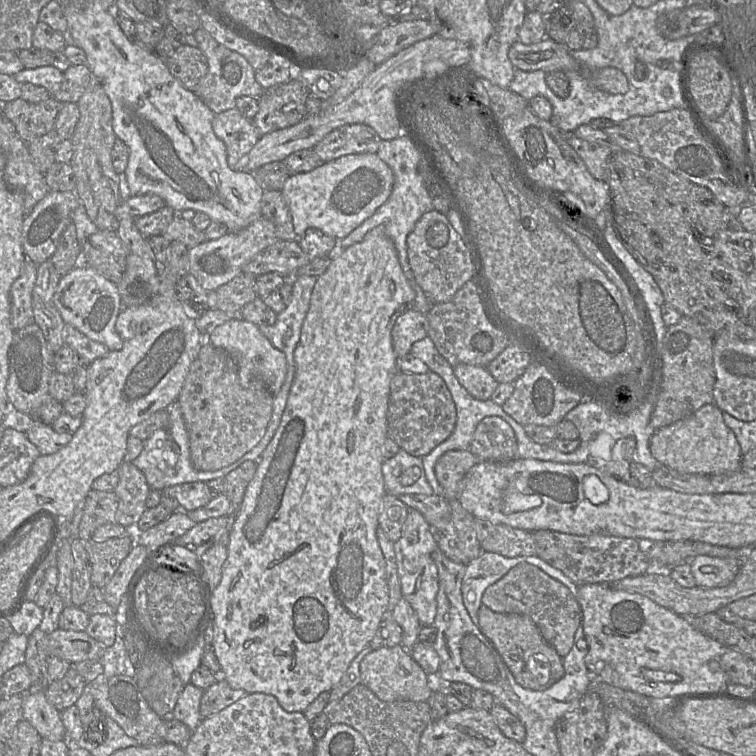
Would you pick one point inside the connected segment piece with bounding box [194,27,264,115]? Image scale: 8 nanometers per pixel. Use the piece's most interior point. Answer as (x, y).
(230, 76)

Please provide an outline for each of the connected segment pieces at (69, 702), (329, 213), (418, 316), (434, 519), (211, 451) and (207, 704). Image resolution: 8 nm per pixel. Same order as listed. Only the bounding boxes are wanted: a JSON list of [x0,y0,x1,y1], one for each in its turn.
[[45,666,86,712],[281,153,393,242],[391,310,429,358],[397,494,450,531],[178,339,273,471],[200,677,248,719]]

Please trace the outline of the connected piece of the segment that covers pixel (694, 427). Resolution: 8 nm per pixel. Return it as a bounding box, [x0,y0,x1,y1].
[650,403,742,475]

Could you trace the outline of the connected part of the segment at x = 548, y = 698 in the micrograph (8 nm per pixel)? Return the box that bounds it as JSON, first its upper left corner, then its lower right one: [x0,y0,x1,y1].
[507,644,591,724]

